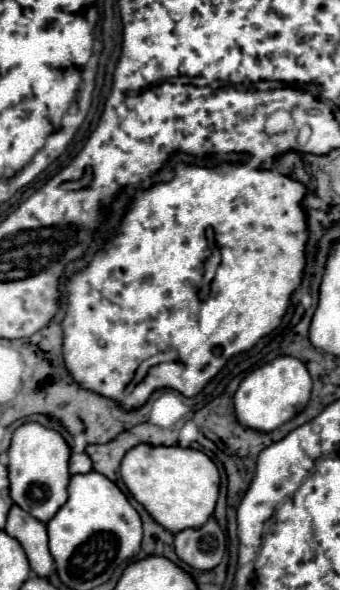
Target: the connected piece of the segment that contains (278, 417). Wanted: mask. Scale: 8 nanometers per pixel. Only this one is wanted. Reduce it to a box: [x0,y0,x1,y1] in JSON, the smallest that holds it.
[234,356,312,432]

